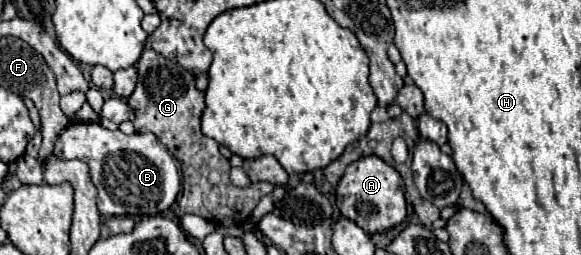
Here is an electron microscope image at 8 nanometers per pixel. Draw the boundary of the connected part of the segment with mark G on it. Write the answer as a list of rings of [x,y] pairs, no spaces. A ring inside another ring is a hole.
[[[151,47],[143,51],[143,55],[137,61],[139,81],[133,91],[133,95],[127,99],[131,107],[135,107],[135,129],[137,133],[153,133],[167,149],[169,153],[181,163],[183,171],[183,193],[179,207],[175,209],[177,219],[183,215],[199,215],[217,227],[241,227],[249,217],[251,211],[257,207],[259,199],[269,195],[273,191],[271,183],[253,183],[247,189],[233,187],[229,181],[231,165],[229,161],[219,153],[219,143],[207,135],[201,133],[201,113],[205,109],[205,95],[197,91],[195,77],[187,69],[179,67],[177,63],[161,57]],[[209,171],[221,173],[221,183],[211,185],[209,183]]]

